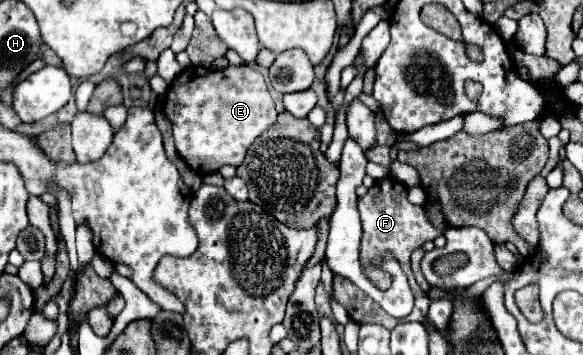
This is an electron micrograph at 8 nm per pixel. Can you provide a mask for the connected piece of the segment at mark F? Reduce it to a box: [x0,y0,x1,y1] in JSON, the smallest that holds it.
[358,174,442,322]

